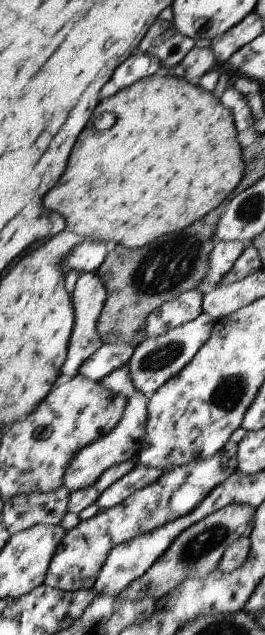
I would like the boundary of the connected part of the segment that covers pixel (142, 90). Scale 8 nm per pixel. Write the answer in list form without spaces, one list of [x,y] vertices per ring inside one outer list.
[[[161,73],[161,76],[143,78],[143,80],[135,82],[133,86],[129,86],[125,90],[119,90],[113,98],[107,98],[107,100],[99,102],[99,110],[95,110],[95,118],[99,114],[105,114],[105,112],[115,114],[115,118],[119,114],[119,118],[115,120],[115,126],[111,126],[109,130],[97,130],[93,126],[93,118],[91,118],[91,126],[87,126],[87,130],[83,130],[83,138],[79,138],[79,146],[75,146],[75,154],[71,154],[71,166],[67,166],[67,174],[63,174],[63,182],[59,182],[59,186],[55,186],[55,190],[51,190],[51,194],[47,194],[47,208],[59,212],[63,215],[63,218],[66,218],[66,227],[69,232],[76,232],[92,241],[106,243],[115,240],[117,245],[138,249],[149,244],[151,240],[154,241],[156,238],[162,237],[163,234],[183,230],[189,224],[193,224],[195,220],[209,214],[211,210],[216,209],[229,198],[231,192],[237,188],[243,176],[245,176],[243,158],[241,158],[243,152],[241,152],[241,146],[237,141],[238,132],[235,130],[237,127],[233,124],[233,114],[227,108],[223,108],[223,104],[213,94],[201,90],[199,86],[189,84],[184,77],[175,76],[173,78],[173,76],[163,76],[163,73]]]

